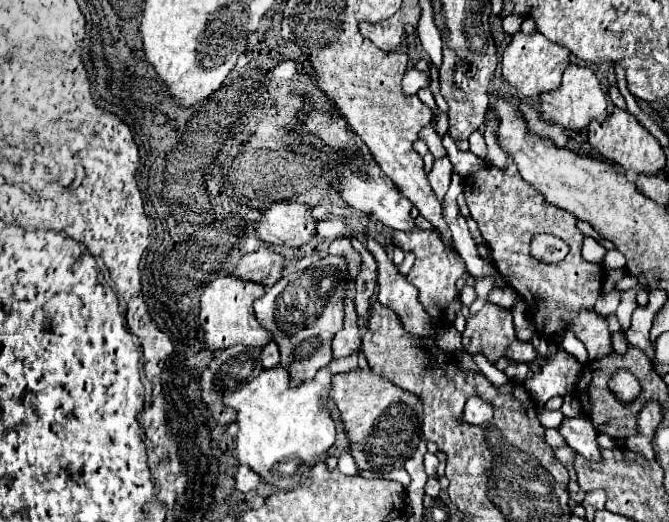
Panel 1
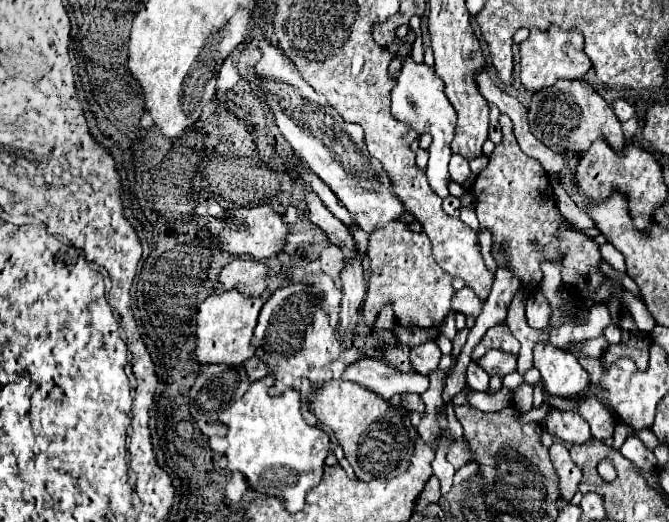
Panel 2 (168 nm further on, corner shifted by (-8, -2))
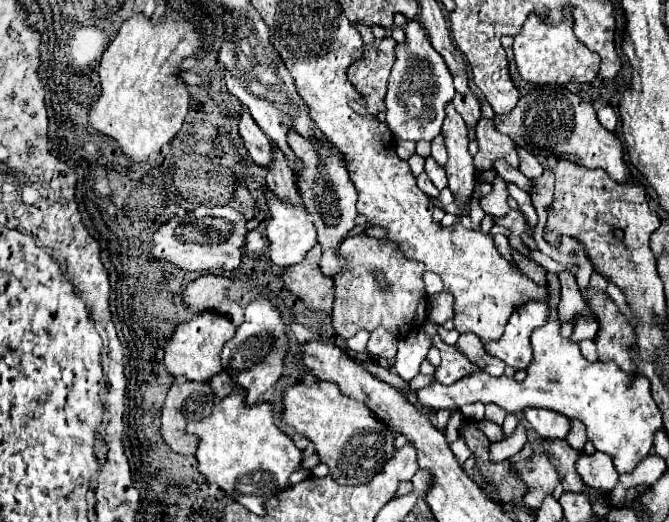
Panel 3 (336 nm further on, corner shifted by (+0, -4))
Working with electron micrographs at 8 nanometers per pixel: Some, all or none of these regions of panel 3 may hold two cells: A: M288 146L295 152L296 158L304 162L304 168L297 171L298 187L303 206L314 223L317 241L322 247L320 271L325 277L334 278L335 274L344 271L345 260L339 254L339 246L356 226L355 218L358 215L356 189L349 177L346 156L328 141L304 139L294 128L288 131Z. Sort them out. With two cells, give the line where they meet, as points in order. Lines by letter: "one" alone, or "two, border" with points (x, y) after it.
A: one

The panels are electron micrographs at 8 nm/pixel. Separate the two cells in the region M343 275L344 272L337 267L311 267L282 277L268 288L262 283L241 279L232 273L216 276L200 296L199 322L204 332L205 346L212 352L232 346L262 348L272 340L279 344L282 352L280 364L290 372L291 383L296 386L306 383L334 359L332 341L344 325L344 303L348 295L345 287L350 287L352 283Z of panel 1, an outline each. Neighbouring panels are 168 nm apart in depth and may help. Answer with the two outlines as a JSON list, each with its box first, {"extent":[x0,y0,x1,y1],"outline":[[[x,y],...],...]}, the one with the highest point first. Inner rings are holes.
[{"extent":[254,267,352,386],"outline":[[[337,267],[301,269],[279,279],[278,283],[268,287],[263,296],[258,297],[254,303],[255,316],[260,319],[263,327],[272,333],[272,341],[279,344],[280,352],[282,352],[280,364],[290,372],[291,383],[296,386],[313,379],[319,369],[334,359],[332,341],[344,325],[344,303],[345,296],[348,295],[345,287],[350,287],[352,283],[343,275],[344,272],[339,271]]]},{"extent":[199,273,272,352],"outline":[[[232,273],[216,276],[207,284],[200,296],[199,322],[202,325],[205,346],[212,352],[232,346],[265,347],[271,343],[272,333],[263,327],[260,319],[255,316],[254,303],[263,296],[267,287],[257,281],[241,279]]]}]

